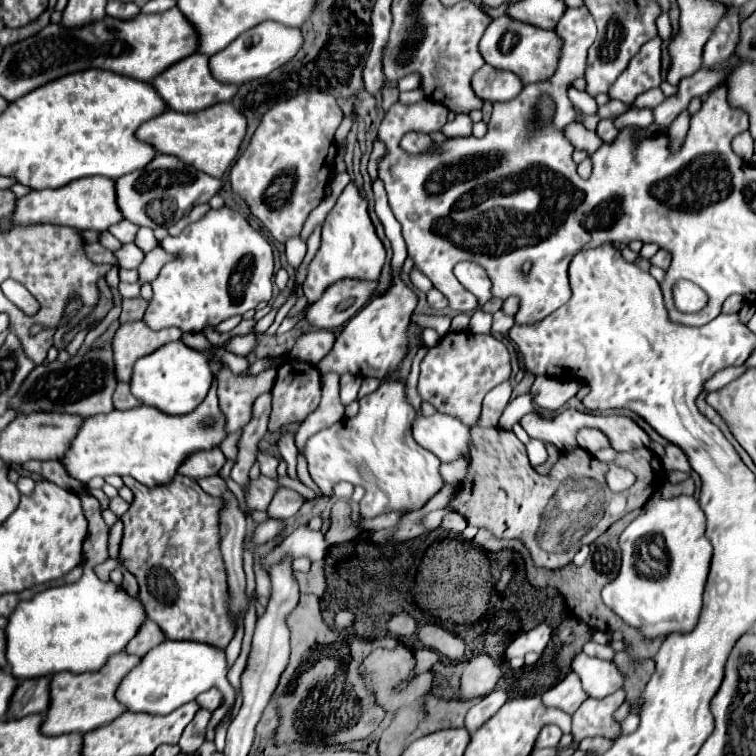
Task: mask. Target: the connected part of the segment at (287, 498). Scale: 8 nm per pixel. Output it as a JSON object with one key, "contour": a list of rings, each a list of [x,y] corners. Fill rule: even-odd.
{"contour":[[[279,487],[275,497],[273,497],[273,501],[267,507],[267,515],[273,517],[273,519],[289,519],[301,509],[303,503],[305,503],[303,495],[299,495],[293,489]]]}

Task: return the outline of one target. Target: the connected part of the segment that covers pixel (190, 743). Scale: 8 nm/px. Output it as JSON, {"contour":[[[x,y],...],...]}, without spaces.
{"contour":[[[199,709],[193,717],[193,721],[185,727],[183,735],[181,735],[181,751],[183,753],[195,753],[201,743],[203,743],[203,735],[205,735],[205,727],[209,723],[209,717],[211,717],[211,711],[207,709]]]}

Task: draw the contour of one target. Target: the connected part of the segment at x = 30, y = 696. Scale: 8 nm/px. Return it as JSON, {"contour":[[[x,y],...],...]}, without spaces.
{"contour":[[[39,677],[35,681],[19,681],[11,701],[9,701],[9,711],[7,715],[11,719],[19,719],[31,713],[43,713],[49,707],[49,677]]]}

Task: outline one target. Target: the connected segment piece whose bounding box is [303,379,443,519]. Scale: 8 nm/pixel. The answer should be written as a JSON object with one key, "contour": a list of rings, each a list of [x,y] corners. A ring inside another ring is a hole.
{"contour":[[[387,379],[377,387],[377,391],[361,397],[359,413],[353,419],[347,419],[347,427],[349,427],[351,433],[333,433],[333,425],[331,425],[331,427],[319,431],[317,435],[309,437],[305,447],[303,447],[303,455],[309,461],[311,479],[319,488],[320,496],[315,497],[313,501],[315,507],[323,505],[330,499],[322,498],[322,495],[330,495],[330,491],[336,483],[349,481],[353,485],[361,485],[367,493],[361,501],[361,517],[363,519],[377,517],[377,515],[397,511],[397,509],[407,509],[407,511],[421,509],[441,489],[443,483],[441,483],[441,475],[439,475],[439,463],[441,461],[431,451],[423,449],[411,435],[411,427],[413,427],[415,417],[417,417],[417,413],[415,413],[413,405],[407,401],[405,383]]]}

